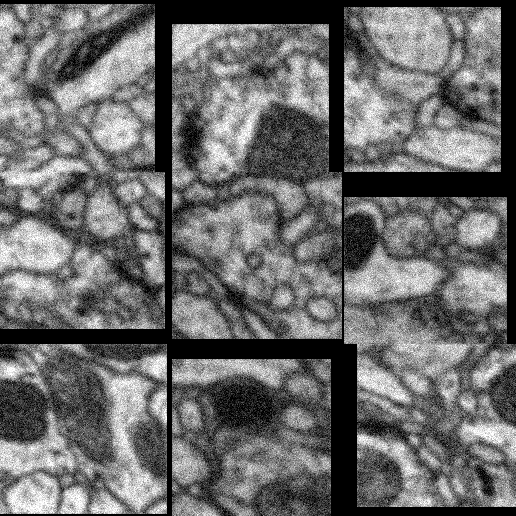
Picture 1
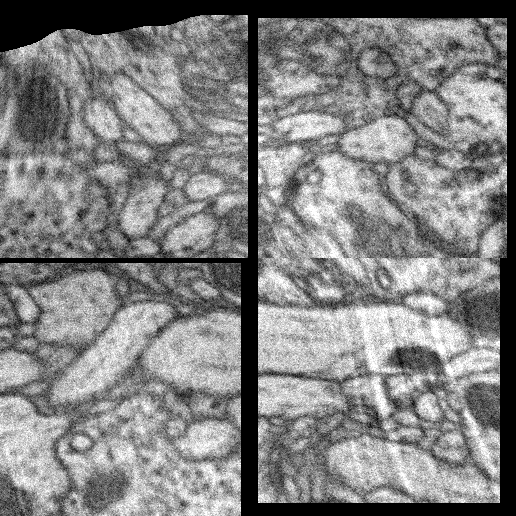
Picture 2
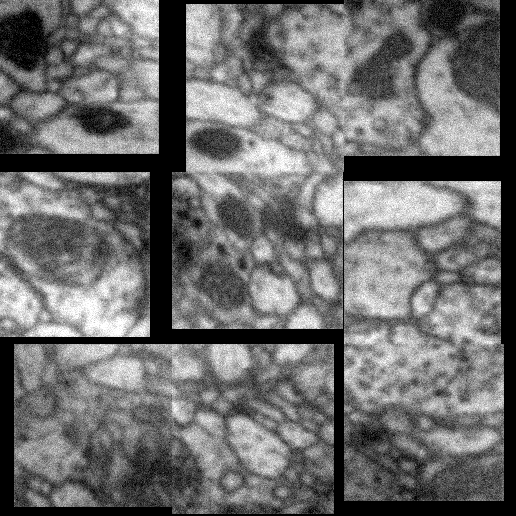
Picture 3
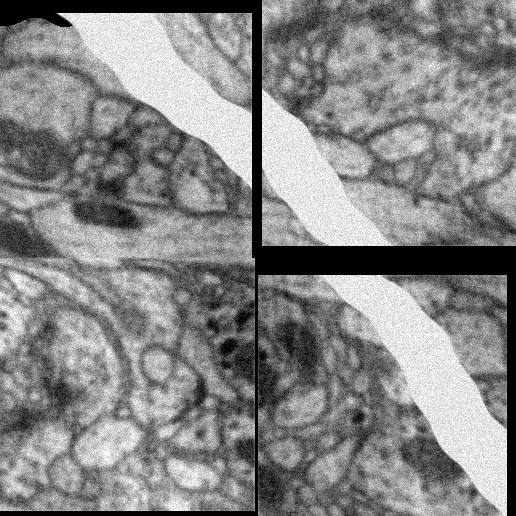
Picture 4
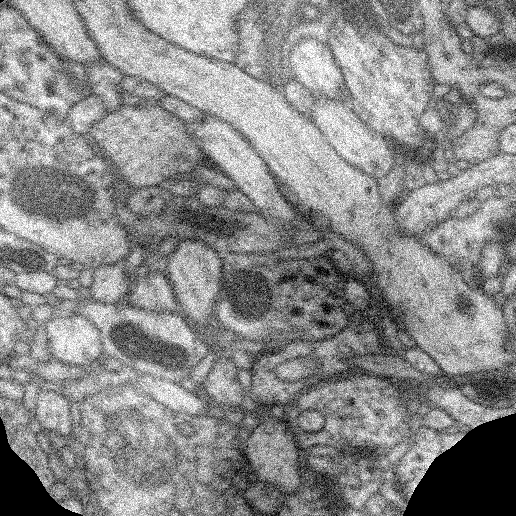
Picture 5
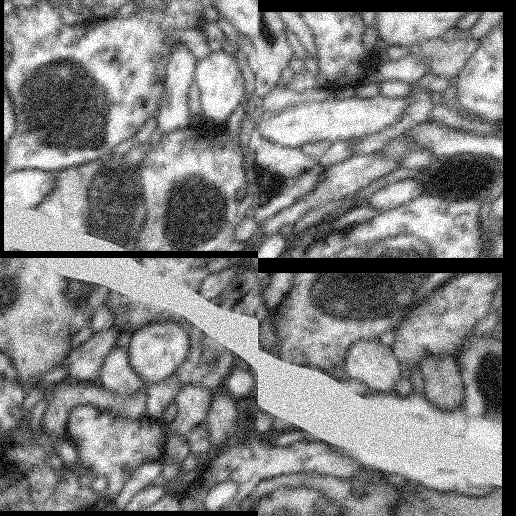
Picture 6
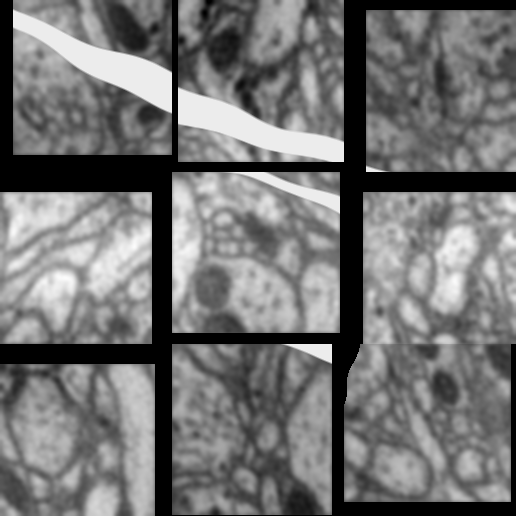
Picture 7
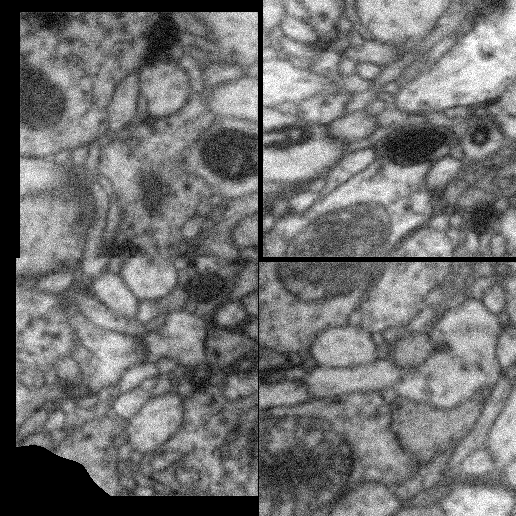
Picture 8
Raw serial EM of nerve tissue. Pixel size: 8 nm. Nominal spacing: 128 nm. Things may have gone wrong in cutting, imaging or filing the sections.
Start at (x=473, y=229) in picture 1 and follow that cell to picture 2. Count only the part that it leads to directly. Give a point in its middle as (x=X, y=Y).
(x=386, y=138)

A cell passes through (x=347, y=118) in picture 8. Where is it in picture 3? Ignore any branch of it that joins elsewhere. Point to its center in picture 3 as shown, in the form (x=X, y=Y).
(x=39, y=107)

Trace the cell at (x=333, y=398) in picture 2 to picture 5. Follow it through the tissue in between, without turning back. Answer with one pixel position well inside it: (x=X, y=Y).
(x=342, y=127)

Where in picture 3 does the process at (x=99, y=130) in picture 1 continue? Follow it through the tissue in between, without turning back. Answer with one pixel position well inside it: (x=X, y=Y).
(x=287, y=101)

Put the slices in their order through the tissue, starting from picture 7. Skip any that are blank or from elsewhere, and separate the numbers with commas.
7, 5, 4, 2, 3, 8, 6, 1

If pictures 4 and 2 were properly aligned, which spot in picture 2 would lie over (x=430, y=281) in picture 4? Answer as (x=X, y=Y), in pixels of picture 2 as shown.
(x=122, y=343)

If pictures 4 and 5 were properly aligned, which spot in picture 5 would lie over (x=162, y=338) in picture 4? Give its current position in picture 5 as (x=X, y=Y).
(x=323, y=348)

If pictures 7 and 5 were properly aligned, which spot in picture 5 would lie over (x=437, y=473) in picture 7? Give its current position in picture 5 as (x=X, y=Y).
(x=90, y=321)

